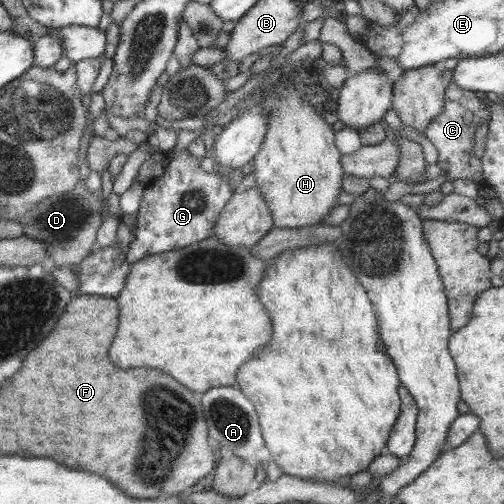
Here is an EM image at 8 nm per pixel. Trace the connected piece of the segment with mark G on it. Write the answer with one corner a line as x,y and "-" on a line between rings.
182,149
169,159
161,176
145,185
132,229
134,238
124,255
129,265
144,256
189,247
210,237
217,215
235,191
229,189
224,172
206,173
199,167
200,161

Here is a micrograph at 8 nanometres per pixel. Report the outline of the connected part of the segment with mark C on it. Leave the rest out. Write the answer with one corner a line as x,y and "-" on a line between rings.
447,82
444,92
443,110
433,117
422,132
436,148
436,163
443,173
447,174
450,181
471,179
482,185
481,161
475,158
472,151
474,132
479,123
488,120
488,109
475,97
475,93
459,88
451,82

